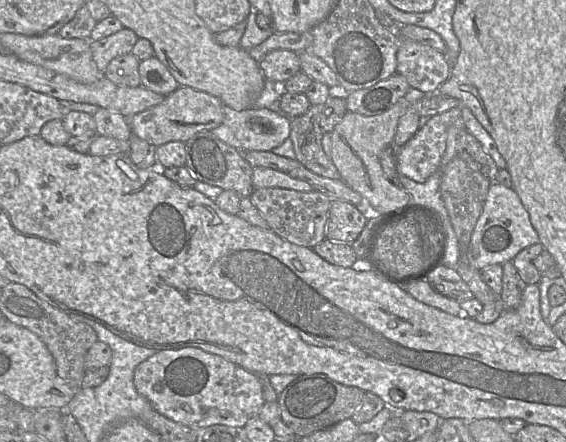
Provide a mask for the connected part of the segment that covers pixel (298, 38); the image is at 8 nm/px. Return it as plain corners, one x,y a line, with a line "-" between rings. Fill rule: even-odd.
309,31
303,33
296,32
274,32
263,43
250,48
249,55
257,62
276,49
288,49
296,53
307,51
307,47
312,43
312,35

